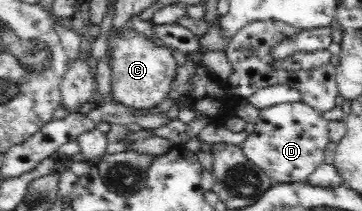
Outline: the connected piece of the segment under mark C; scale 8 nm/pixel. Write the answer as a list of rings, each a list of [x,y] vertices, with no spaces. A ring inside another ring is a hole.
[[[124,29],[122,33],[111,30],[109,45],[112,47],[110,64],[114,101],[134,109],[159,106],[161,101],[165,101],[177,67],[177,60],[173,58],[171,51],[165,47],[155,46],[146,35],[138,34],[133,29]]]

